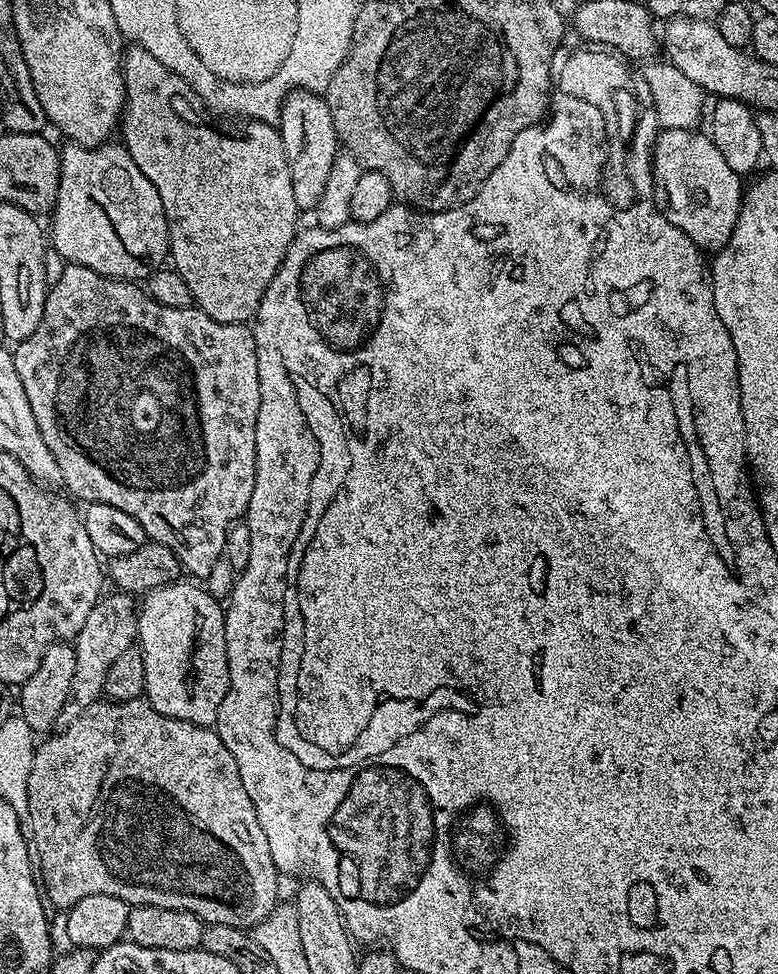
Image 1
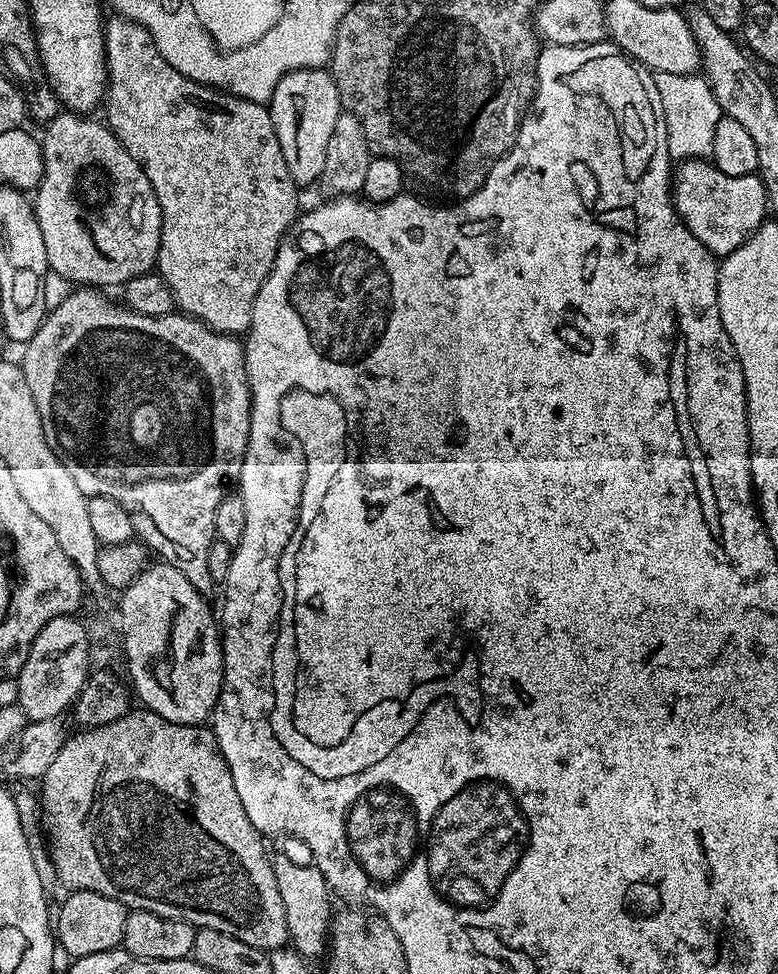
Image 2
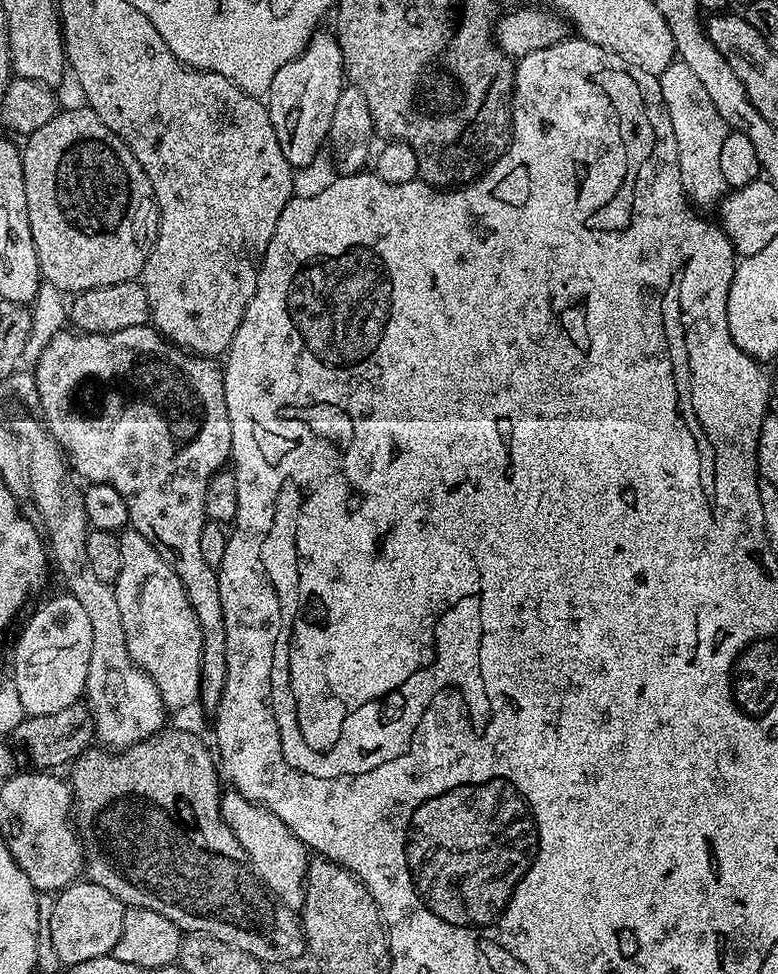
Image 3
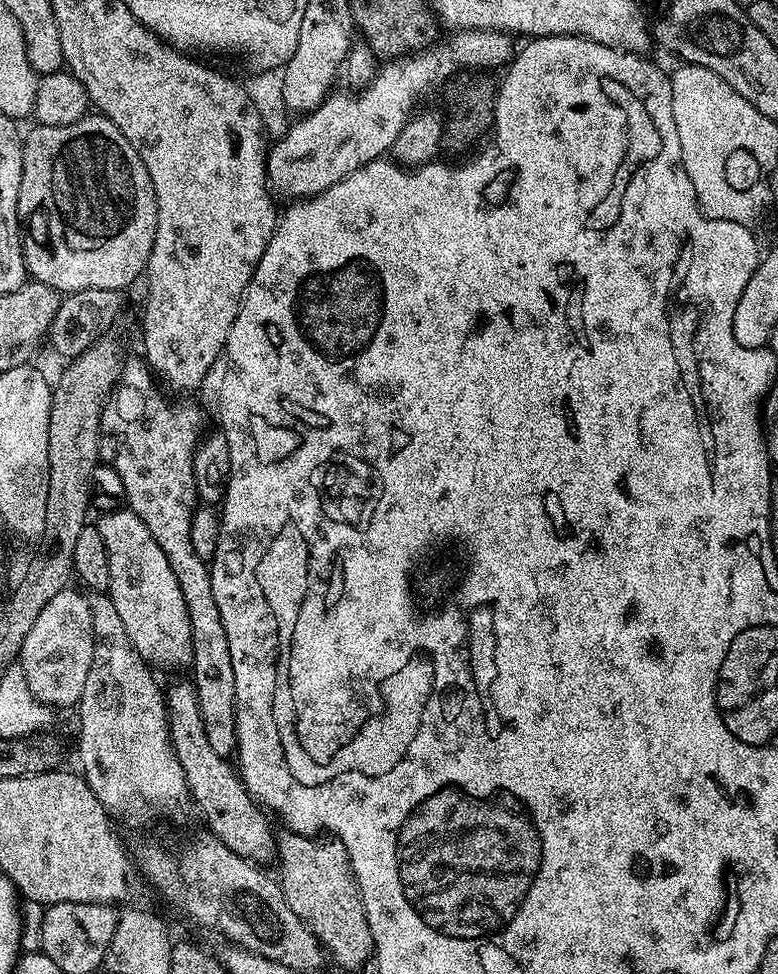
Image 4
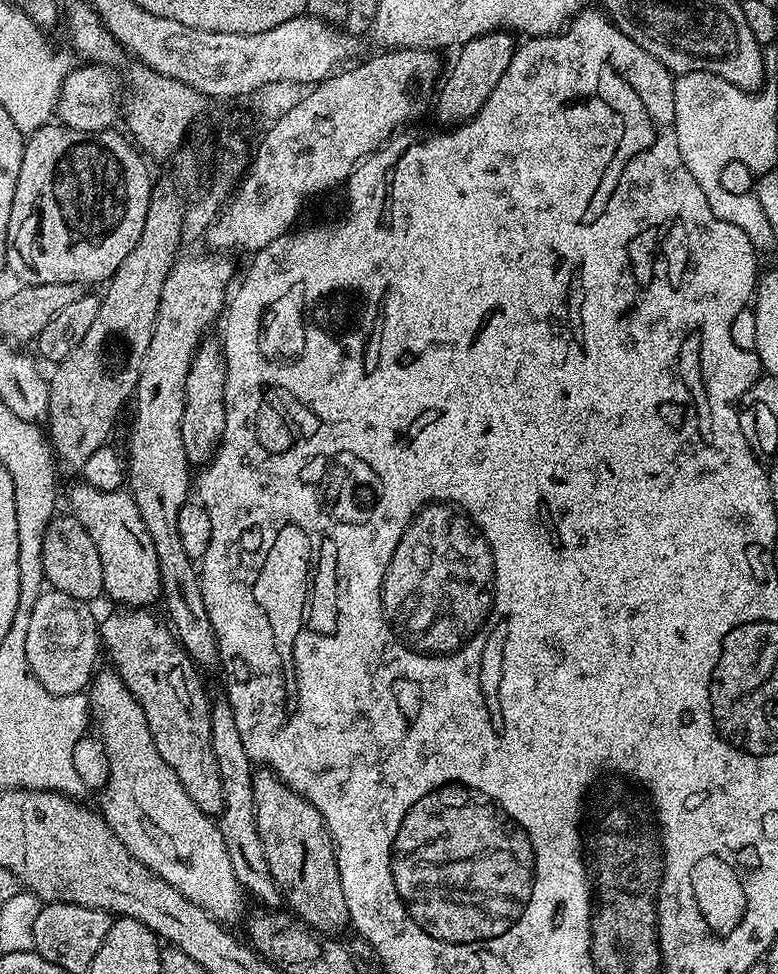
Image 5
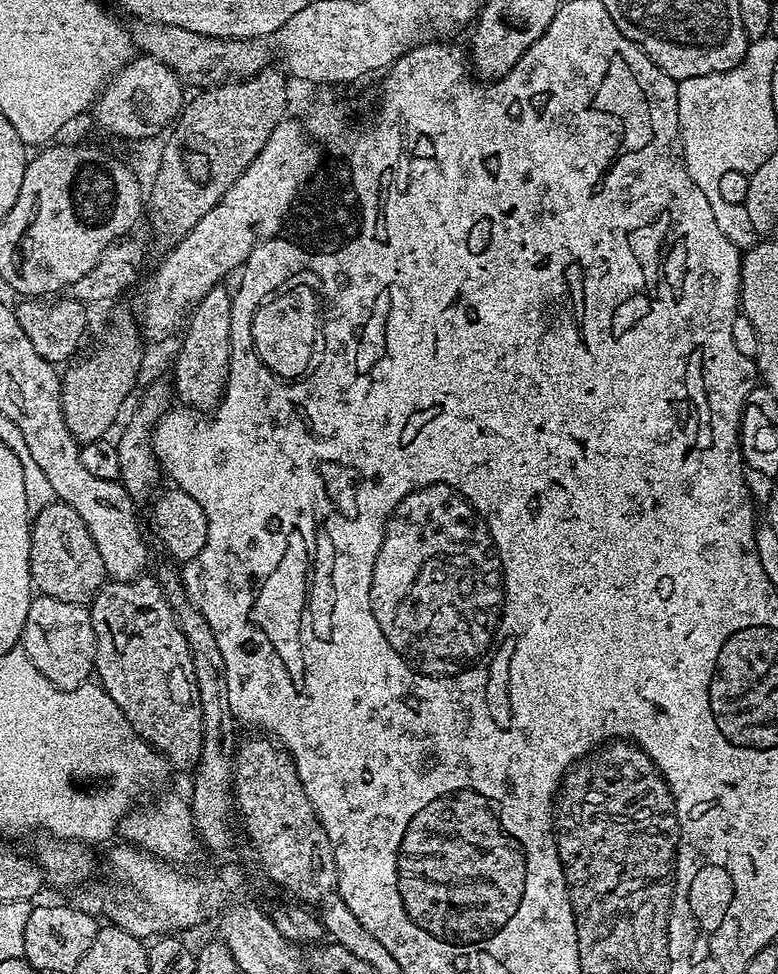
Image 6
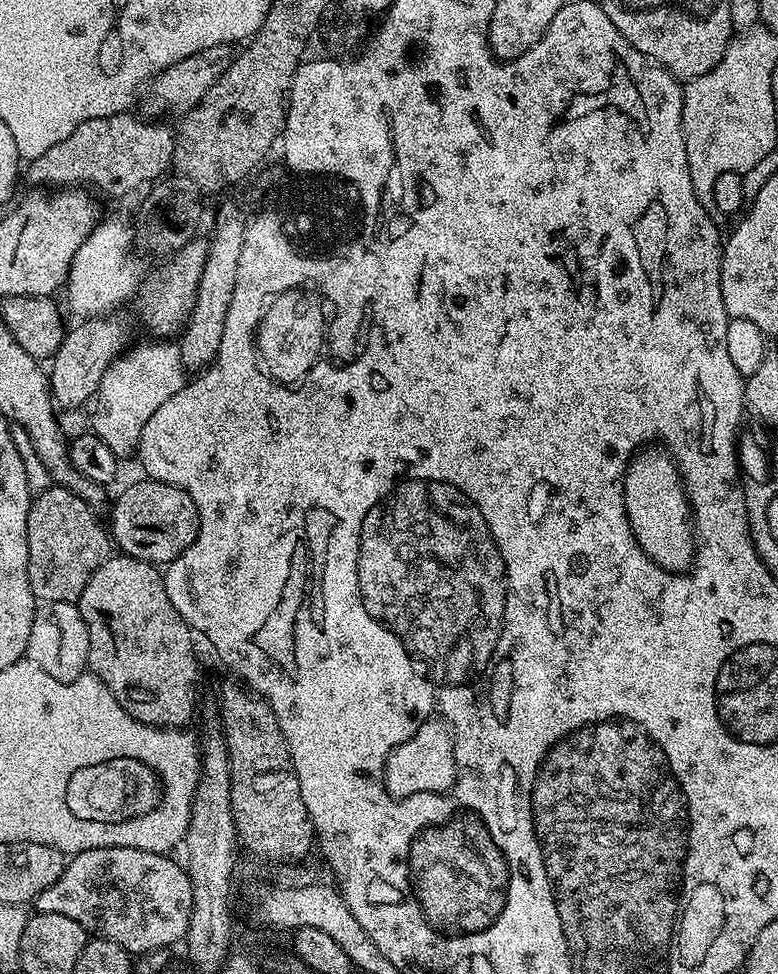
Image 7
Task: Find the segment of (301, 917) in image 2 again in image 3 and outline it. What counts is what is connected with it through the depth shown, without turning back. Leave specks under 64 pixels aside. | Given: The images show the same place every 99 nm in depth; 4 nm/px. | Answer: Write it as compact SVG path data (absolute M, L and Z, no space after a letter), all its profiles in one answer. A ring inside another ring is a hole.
M225 791L220 798L220 809L226 826L230 826L238 842L242 842L242 848L246 850L252 869L261 882L289 908L303 908L304 879L308 877L310 849L289 830L282 818L278 818L278 814L274 814L263 804L248 800L240 792Z

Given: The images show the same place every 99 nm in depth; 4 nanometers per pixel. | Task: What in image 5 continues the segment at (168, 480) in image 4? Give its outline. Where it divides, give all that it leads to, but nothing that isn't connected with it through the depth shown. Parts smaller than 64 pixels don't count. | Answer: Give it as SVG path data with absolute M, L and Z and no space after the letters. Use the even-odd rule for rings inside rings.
M220 698L217 704L215 701L211 709L210 746L218 762L218 774L222 777L224 794L224 811L218 817L220 833L226 842L226 850L234 866L236 881L249 893L252 891L264 903L261 905L265 909L276 910L281 907L282 897L276 880L267 870L266 850L258 834L254 786L252 785L254 765L252 759L246 754L246 746L242 746L242 734L238 734L238 722L234 722L234 710L228 705L227 699Z

